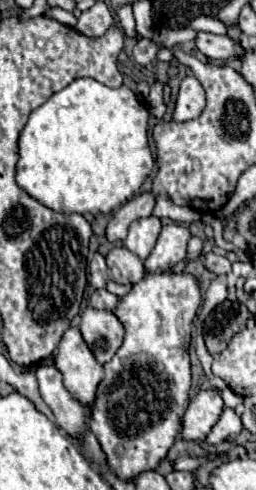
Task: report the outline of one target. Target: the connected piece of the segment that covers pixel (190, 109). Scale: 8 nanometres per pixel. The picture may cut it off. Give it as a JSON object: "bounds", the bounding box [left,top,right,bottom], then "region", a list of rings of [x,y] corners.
{"bounds":[173,76,205,122],"region":[[[187,76],[181,82],[179,96],[175,102],[175,112],[173,120],[175,122],[187,122],[197,118],[205,108],[205,90],[201,82],[195,76]]]}

